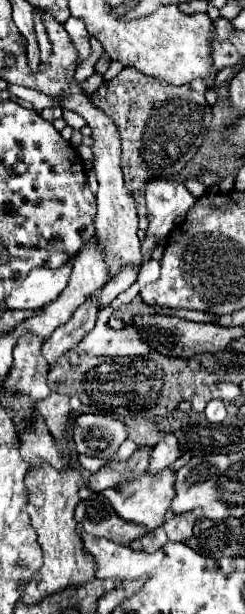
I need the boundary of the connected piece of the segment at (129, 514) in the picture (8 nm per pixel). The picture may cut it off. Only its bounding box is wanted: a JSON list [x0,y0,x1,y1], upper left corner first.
[103,468,175,530]

